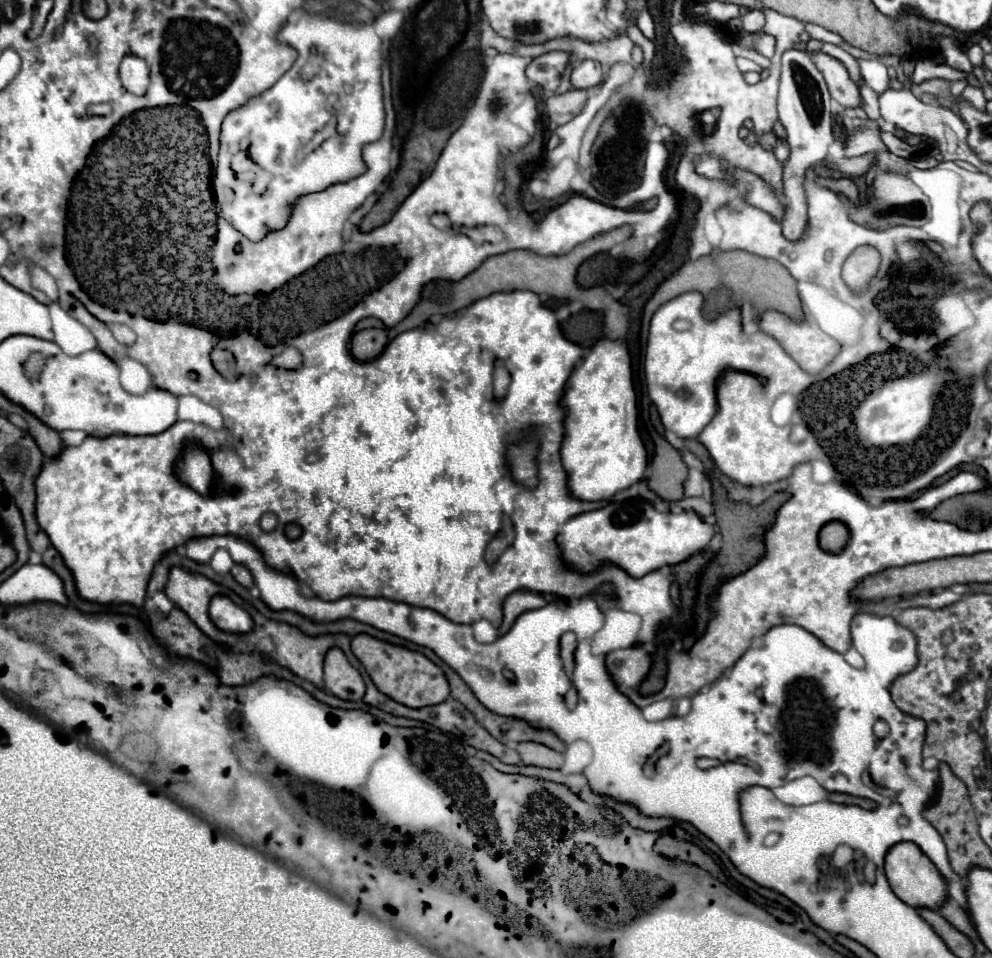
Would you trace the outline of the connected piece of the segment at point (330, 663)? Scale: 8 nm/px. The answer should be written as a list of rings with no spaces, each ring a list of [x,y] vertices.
[[[332,648],[324,660],[324,686],[342,700],[362,700],[366,686],[360,672],[346,660],[340,648]]]

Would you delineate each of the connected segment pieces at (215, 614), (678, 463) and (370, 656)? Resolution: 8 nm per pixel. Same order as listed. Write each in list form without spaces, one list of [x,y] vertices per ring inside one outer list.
[[[214,596],[210,602],[210,618],[212,622],[224,630],[234,634],[248,634],[254,628],[254,620],[246,610],[236,606],[226,596]]]
[[[662,438],[656,444],[656,456],[652,458],[650,472],[644,478],[648,488],[656,492],[662,500],[680,500],[682,498],[682,482],[686,480],[686,464],[680,454]]]
[[[358,634],[356,638],[352,638],[352,652],[362,662],[362,666],[370,674],[372,682],[376,684],[376,688],[382,694],[386,694],[388,698],[392,698],[404,706],[410,706],[410,708],[434,706],[434,704],[444,702],[450,694],[444,672],[420,652],[412,652],[402,646],[392,646],[388,642],[376,640],[368,634]]]

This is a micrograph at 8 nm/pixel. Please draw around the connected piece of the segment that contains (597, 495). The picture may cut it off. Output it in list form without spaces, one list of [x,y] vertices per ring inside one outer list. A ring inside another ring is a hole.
[[[600,340],[570,374],[560,404],[566,410],[560,458],[572,498],[608,500],[618,490],[642,480],[648,458],[636,426],[636,394],[624,340]]]

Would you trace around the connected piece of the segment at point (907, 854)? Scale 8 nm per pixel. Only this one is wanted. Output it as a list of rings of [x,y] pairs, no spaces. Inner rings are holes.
[[[900,842],[890,848],[886,854],[886,876],[892,892],[908,906],[920,910],[920,906],[928,906],[930,910],[938,910],[948,900],[948,886],[938,868],[928,860],[928,856],[912,842]]]

